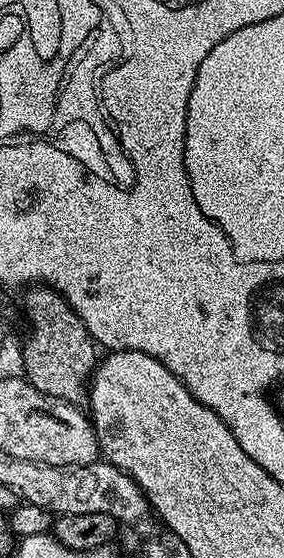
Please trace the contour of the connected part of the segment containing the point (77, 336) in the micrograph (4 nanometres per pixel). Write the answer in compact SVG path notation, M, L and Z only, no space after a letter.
M30 286L22 296L22 308L30 319L30 337L22 344L22 368L25 379L29 380L36 390L48 394L57 400L69 404L85 405L88 400L88 377L93 373L99 359L99 345L92 338L88 326L80 322L76 310L68 306L68 302L49 286Z

